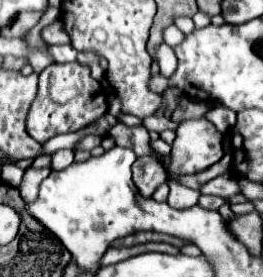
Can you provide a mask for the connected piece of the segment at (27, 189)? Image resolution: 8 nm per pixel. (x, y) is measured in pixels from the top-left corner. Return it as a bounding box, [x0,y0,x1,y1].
[19,167,51,203]

